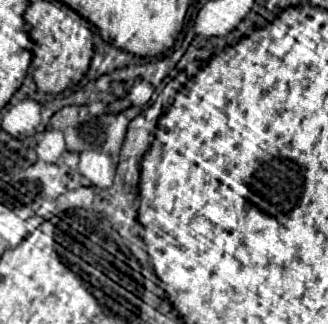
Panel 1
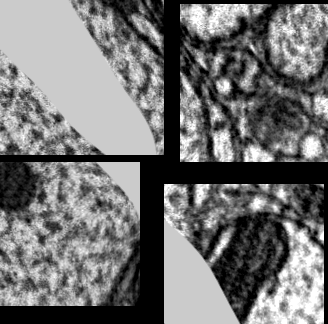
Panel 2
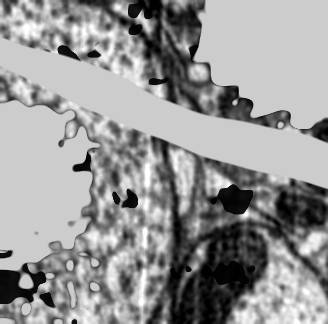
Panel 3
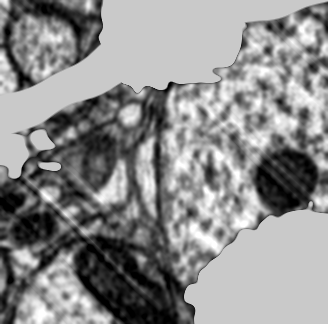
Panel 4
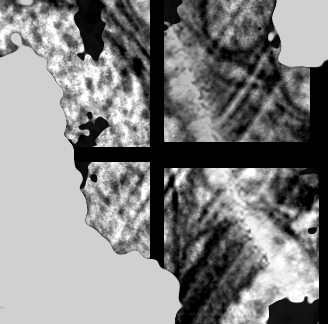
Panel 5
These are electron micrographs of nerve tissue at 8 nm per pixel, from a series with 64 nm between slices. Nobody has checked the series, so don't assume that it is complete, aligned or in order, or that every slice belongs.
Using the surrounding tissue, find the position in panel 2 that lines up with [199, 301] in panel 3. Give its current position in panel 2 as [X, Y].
[226, 284]

